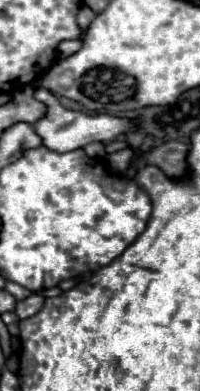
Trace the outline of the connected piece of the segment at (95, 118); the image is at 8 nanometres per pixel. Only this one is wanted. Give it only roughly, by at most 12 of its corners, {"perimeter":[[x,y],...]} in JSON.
{"perimeter":[[46,89],[34,131],[50,151],[110,143],[136,127],[112,115],[68,111]]}

